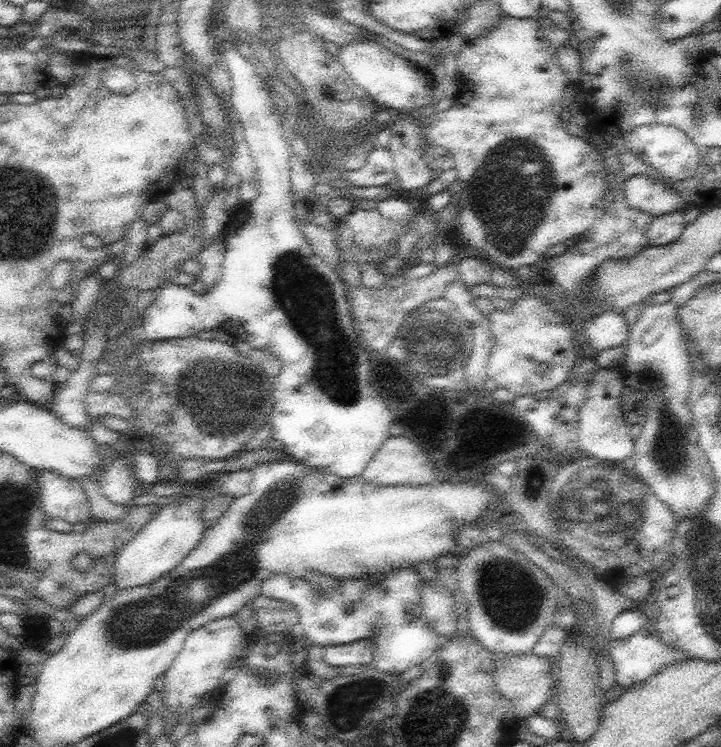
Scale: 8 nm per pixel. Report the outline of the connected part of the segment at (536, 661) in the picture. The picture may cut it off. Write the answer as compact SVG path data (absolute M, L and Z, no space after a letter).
M496 652L494 654L496 687L507 700L511 701L518 718L526 719L536 714L554 698L552 689L555 687L555 680L552 678L551 661L548 658L537 656L534 652L522 657L504 657Z

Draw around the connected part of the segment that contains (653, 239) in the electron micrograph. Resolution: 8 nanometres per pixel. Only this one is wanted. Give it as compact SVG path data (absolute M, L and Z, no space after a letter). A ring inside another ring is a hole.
M682 211L670 212L663 216L654 217L648 228L650 247L660 247L674 243L680 238L686 226L687 223L684 220Z

